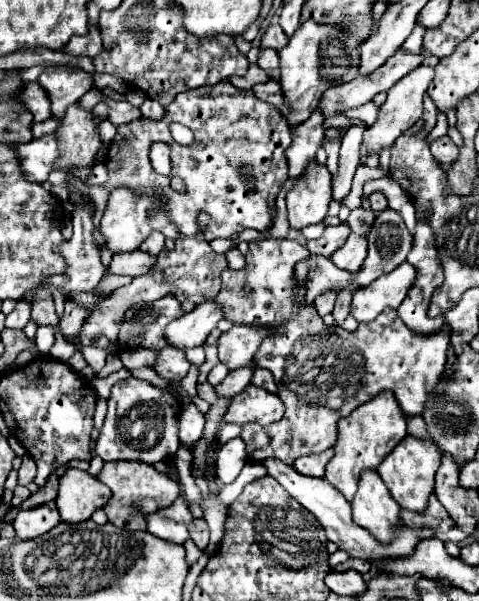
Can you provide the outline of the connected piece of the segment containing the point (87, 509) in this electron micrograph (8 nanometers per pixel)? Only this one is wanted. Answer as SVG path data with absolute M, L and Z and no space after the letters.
M66 469L60 479L56 505L66 523L82 523L88 521L96 509L102 509L110 497L112 491L88 471Z

